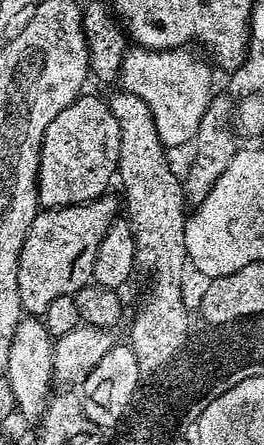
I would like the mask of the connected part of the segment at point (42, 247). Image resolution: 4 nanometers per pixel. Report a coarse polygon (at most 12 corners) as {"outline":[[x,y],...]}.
{"outline":[[111,195],[41,208],[18,259],[20,307],[42,315],[92,281]]}

